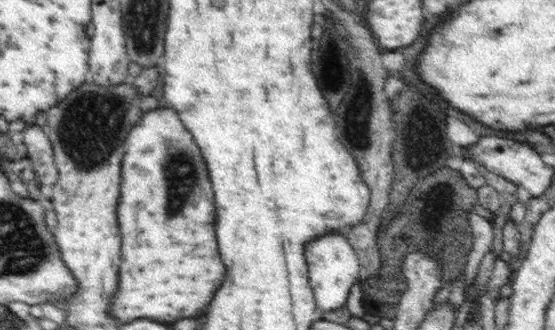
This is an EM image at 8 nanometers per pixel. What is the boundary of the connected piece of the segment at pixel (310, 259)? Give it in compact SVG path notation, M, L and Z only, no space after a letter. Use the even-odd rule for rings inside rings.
M332 231L304 245L309 283L318 309L336 312L346 306L350 288L359 277L360 260L344 232Z

